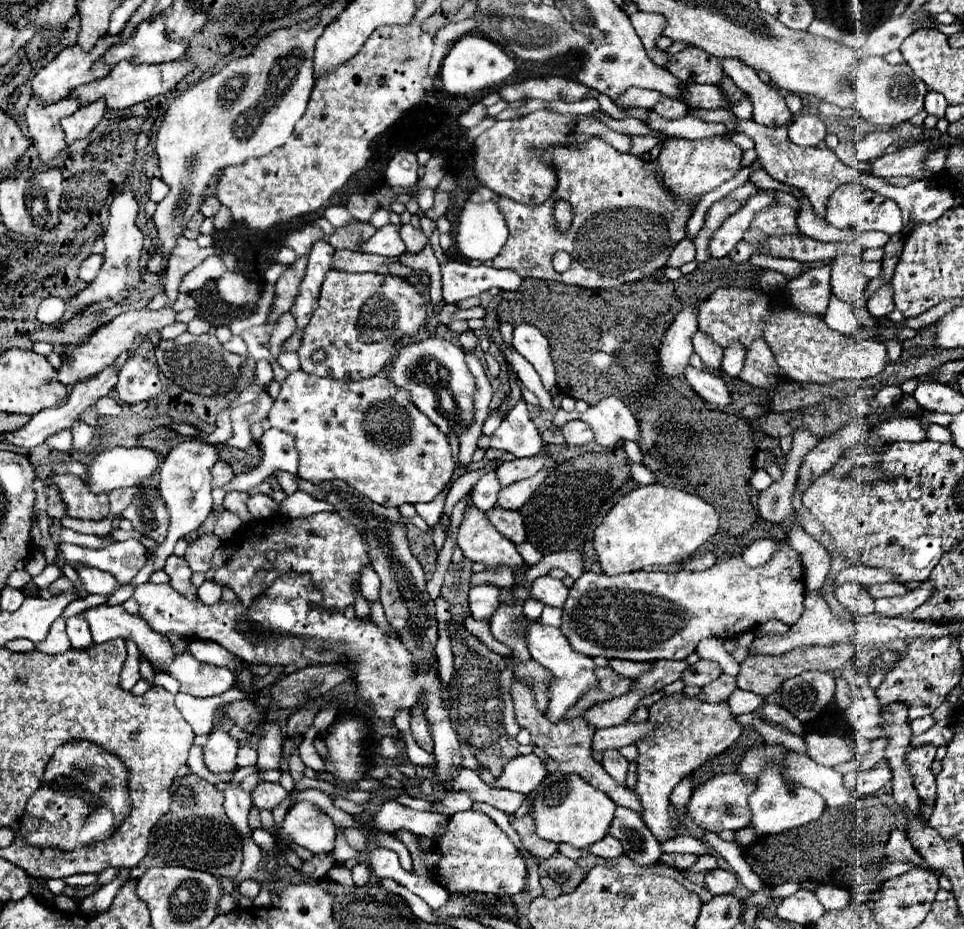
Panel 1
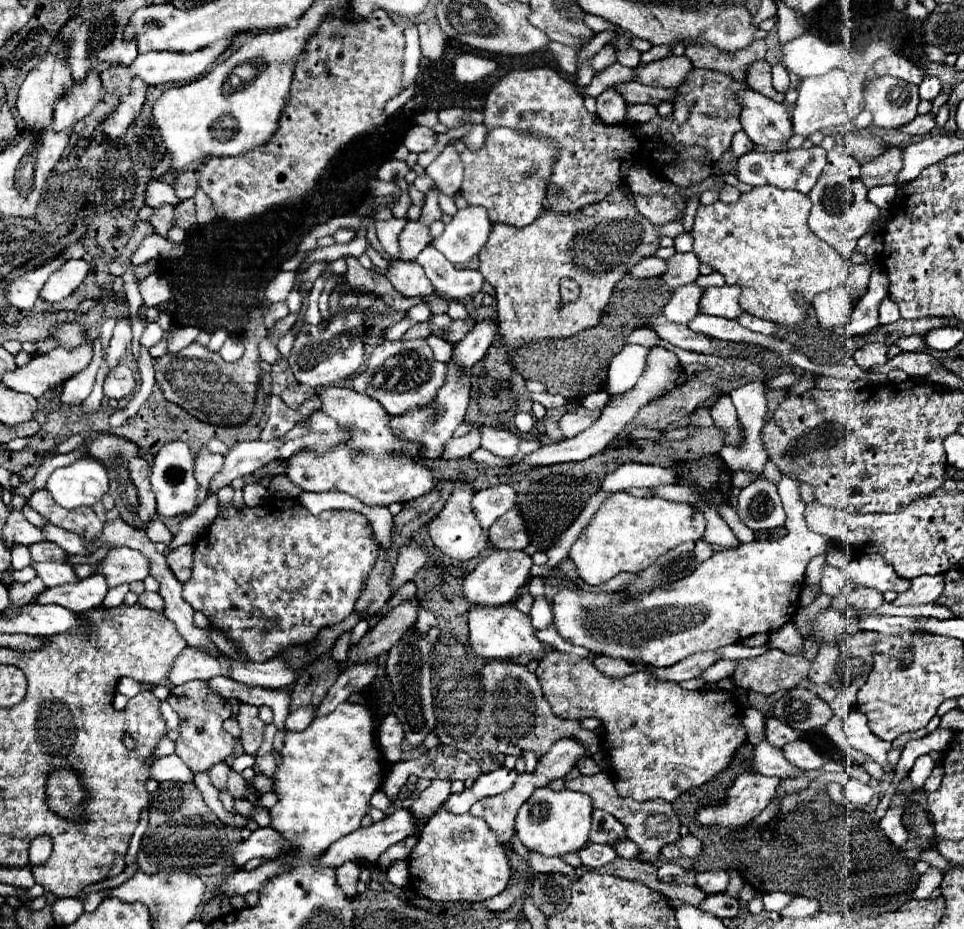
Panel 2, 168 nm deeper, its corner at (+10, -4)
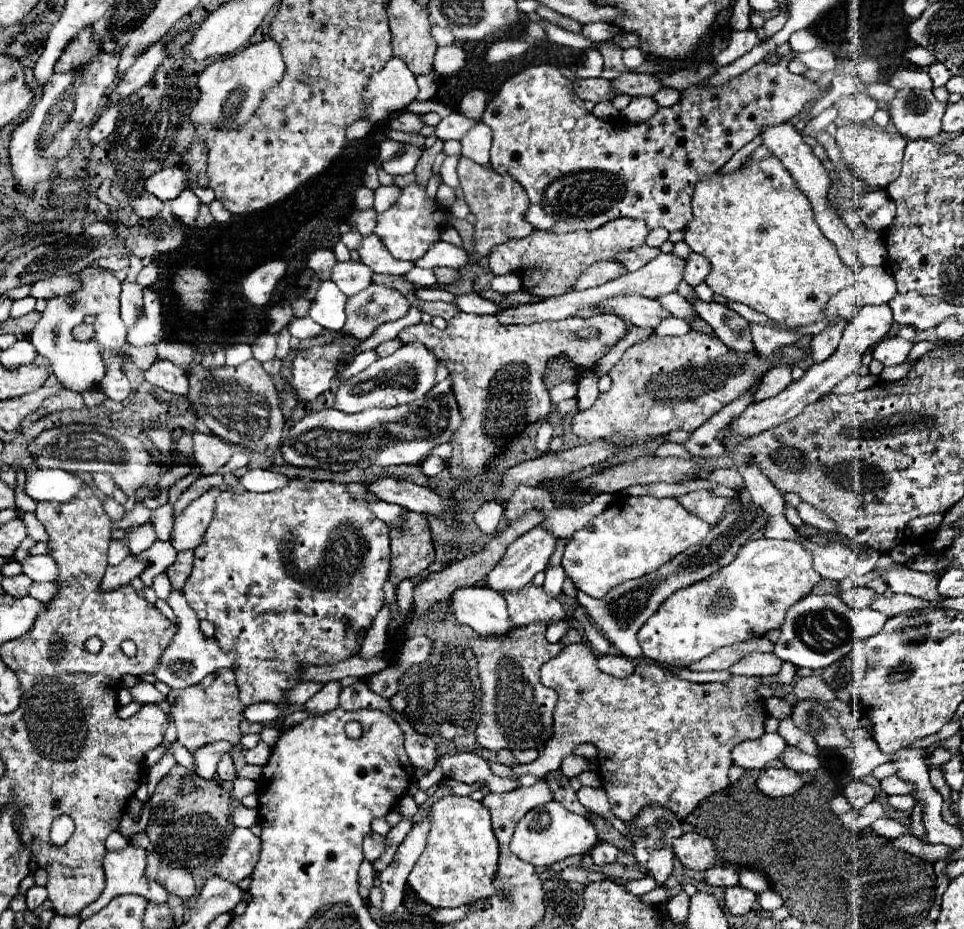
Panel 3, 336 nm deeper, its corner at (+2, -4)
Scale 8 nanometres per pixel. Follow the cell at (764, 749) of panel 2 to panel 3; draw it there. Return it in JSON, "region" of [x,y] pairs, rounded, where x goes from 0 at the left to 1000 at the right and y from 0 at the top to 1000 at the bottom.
{"region":[[[793,789],[788,795],[774,795],[759,806],[759,821],[770,828],[793,828],[797,819],[807,817],[815,800],[807,789]]]}

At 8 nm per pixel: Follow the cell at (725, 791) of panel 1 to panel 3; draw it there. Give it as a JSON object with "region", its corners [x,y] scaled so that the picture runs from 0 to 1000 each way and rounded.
{"region":[[[815,826],[795,828],[786,839],[786,849],[797,858],[817,858],[824,856],[830,847],[834,847],[830,832]]]}

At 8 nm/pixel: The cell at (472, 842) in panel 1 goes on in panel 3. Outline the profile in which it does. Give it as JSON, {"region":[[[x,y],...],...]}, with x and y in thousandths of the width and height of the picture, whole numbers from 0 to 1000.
{"region":[[[465,856],[446,869],[446,897],[440,918],[425,938],[423,953],[448,976],[477,976],[508,966],[517,935],[517,907],[508,888],[508,873],[490,858]]]}

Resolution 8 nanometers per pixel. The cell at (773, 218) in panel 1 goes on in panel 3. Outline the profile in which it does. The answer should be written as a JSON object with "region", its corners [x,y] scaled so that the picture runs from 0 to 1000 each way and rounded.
{"region":[[[801,167],[795,171],[774,169],[770,180],[755,188],[730,188],[718,210],[718,229],[720,234],[710,247],[710,259],[737,281],[739,290],[730,305],[743,318],[776,328],[809,352],[822,354],[844,348],[853,339],[857,322],[888,300],[888,294],[869,279],[867,266],[849,249],[836,210],[828,206],[815,180]]]}

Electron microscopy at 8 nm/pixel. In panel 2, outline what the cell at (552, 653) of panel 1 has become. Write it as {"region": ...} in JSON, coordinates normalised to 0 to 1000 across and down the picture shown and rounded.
{"region":[[[488,653],[485,675],[488,675],[490,699],[494,705],[498,705],[502,709],[510,709],[510,707],[529,709],[529,707],[550,705],[550,709],[560,712],[571,701],[575,701],[575,696],[566,696],[556,686],[556,677],[554,677],[550,664],[539,660],[535,653]]]}

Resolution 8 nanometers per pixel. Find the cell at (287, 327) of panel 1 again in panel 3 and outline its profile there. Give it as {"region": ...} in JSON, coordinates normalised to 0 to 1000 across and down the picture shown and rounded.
{"region":[[[334,302],[328,320],[324,322],[321,339],[340,356],[353,356],[359,346],[359,322],[361,320],[344,302]]]}

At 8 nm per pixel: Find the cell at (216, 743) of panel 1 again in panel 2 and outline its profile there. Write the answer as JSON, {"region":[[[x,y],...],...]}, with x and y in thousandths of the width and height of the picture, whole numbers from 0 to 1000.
{"region":[[[197,733],[176,742],[174,757],[187,772],[187,793],[183,795],[183,813],[201,830],[218,830],[226,819],[237,817],[243,811],[243,793],[230,785],[230,778],[241,772],[241,757],[226,752],[214,744],[214,733]]]}

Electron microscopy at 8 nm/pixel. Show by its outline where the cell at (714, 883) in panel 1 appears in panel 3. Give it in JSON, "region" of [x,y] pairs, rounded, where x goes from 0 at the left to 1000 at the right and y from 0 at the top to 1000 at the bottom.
{"region":[[[747,931],[732,938],[732,950],[743,955],[759,955],[766,953],[766,935],[759,931]]]}

